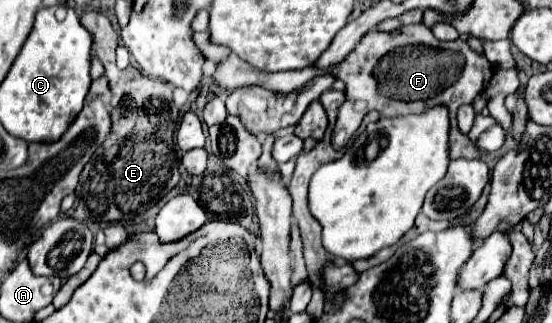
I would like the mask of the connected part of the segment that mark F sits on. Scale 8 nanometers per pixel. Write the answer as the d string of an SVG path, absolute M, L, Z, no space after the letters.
M406 25L396 31L368 31L360 45L344 59L344 65L328 69L346 83L346 100L338 110L336 129L332 133L332 147L344 149L350 137L360 127L364 115L372 109L384 117L398 117L408 113L422 113L432 105L448 105L452 125L452 159L480 159L480 153L458 129L456 111L460 105L472 103L492 81L494 65L476 53L466 41L438 41L426 25Z

